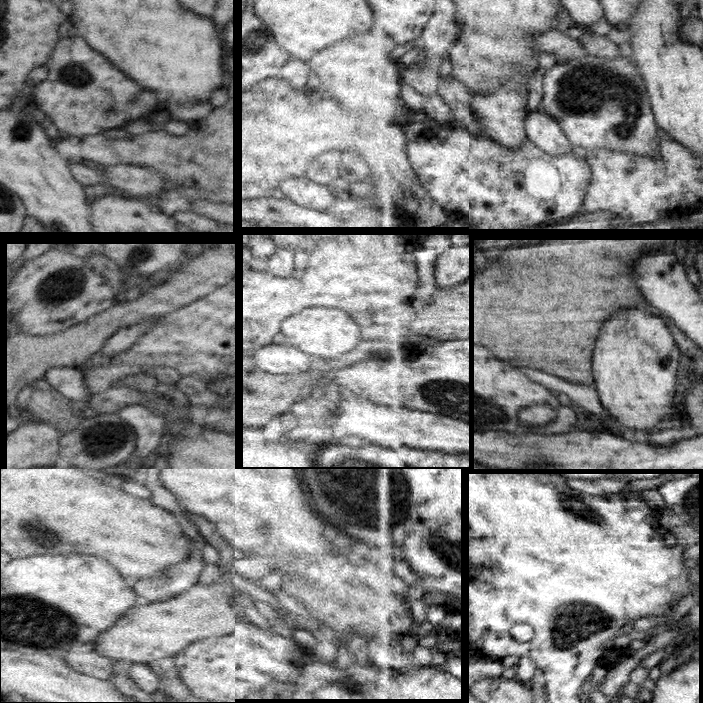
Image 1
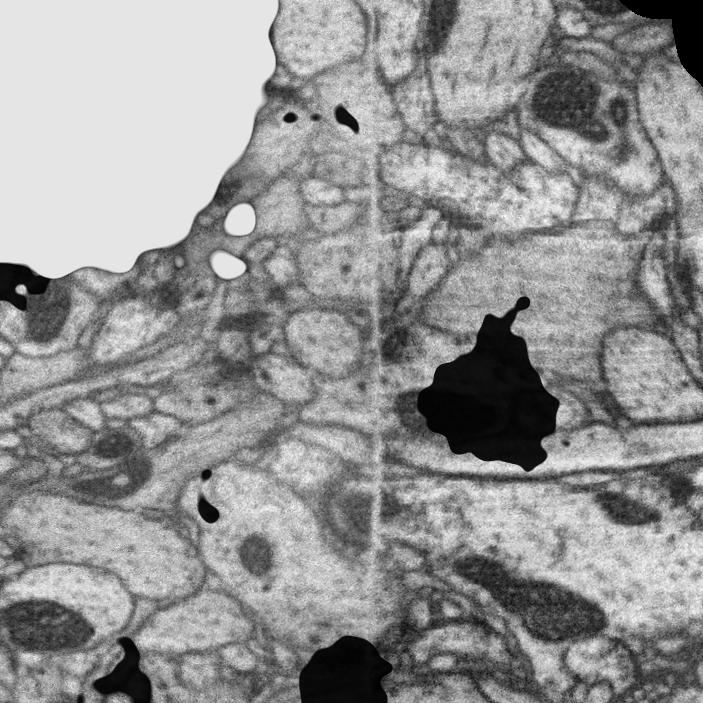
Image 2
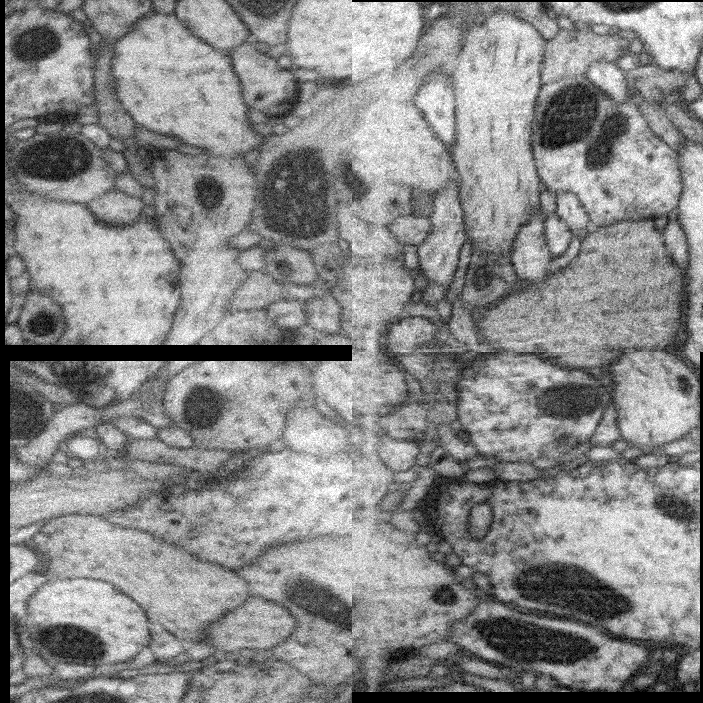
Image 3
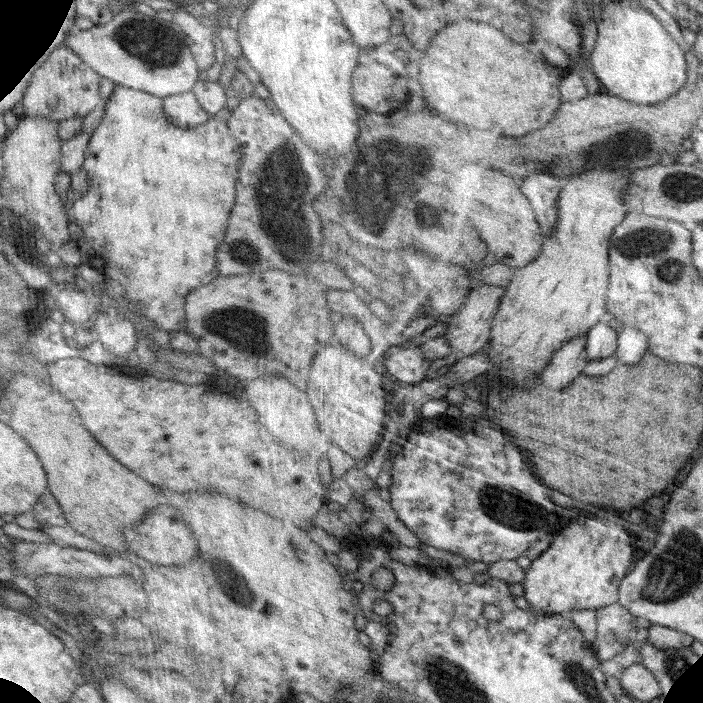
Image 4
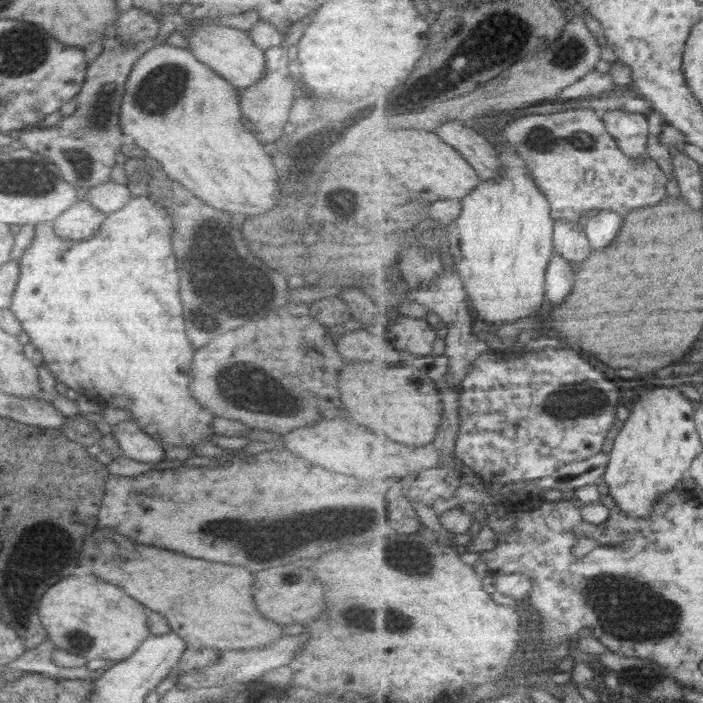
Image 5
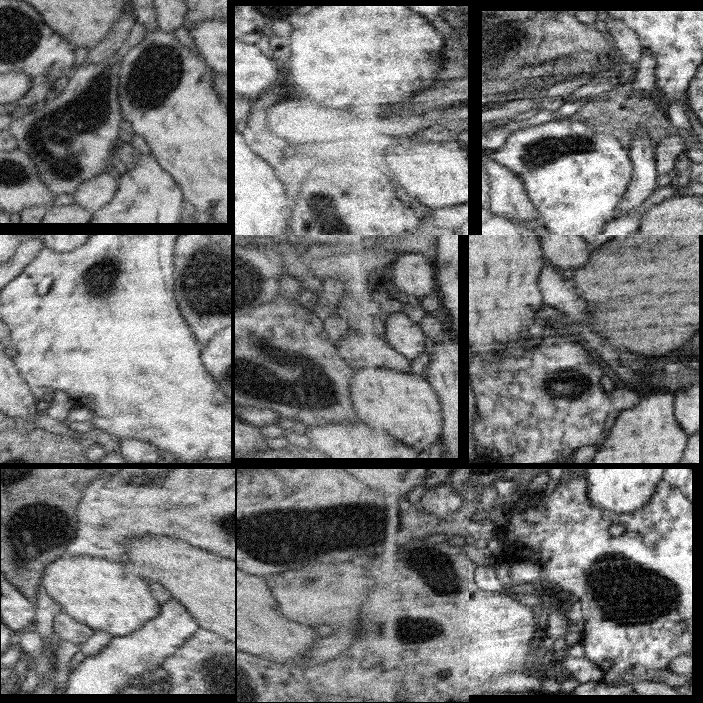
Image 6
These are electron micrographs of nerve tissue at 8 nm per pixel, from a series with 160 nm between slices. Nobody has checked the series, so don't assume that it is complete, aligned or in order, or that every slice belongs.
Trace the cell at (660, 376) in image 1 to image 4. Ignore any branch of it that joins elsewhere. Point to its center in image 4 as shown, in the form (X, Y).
(591, 558)

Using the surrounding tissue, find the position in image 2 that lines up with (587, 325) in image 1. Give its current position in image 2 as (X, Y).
(582, 322)

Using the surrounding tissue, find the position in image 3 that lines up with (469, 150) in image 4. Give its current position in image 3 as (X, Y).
(369, 110)

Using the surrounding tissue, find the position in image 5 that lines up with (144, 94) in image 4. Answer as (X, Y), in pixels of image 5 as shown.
(50, 221)

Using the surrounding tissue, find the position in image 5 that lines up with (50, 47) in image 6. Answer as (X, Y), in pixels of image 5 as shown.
(53, 62)

